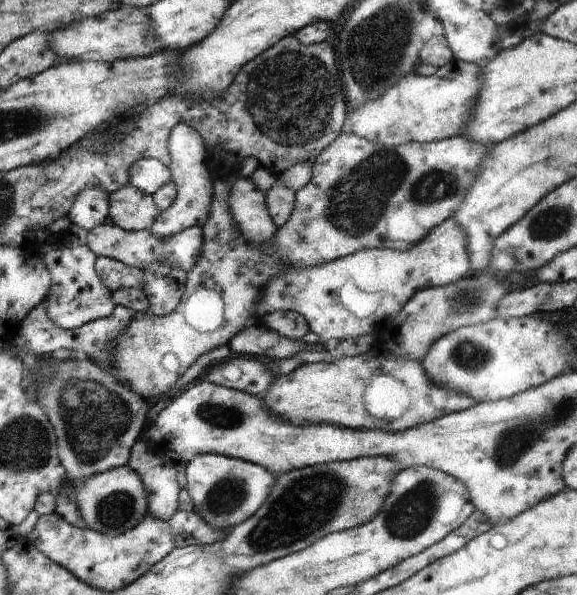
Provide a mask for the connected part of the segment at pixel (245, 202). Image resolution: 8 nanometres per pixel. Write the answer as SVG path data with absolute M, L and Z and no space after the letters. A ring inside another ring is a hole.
M239 175L230 186L227 202L242 237L249 244L268 244L278 227L270 217L265 193L255 186L251 178Z

